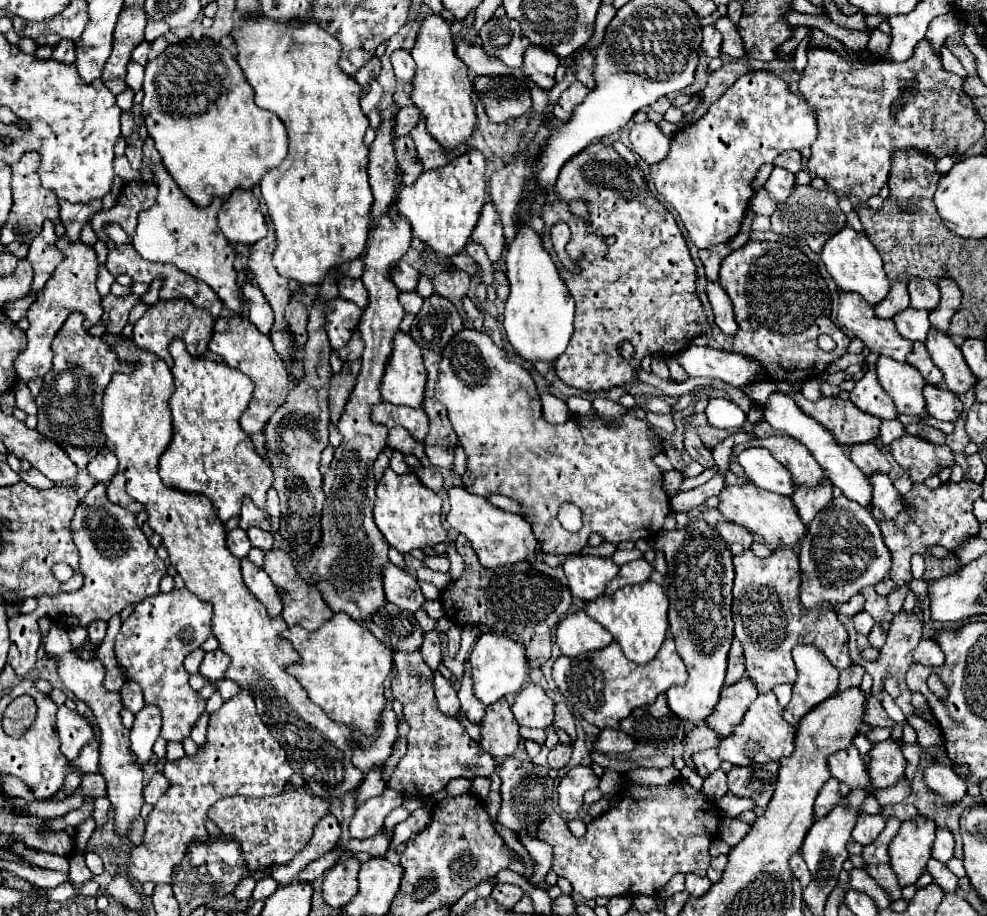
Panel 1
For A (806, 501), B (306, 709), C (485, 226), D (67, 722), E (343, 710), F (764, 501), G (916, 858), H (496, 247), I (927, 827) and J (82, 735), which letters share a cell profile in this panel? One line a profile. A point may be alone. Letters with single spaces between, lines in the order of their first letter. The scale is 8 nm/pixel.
A
B
C H
D J
E
F
G I

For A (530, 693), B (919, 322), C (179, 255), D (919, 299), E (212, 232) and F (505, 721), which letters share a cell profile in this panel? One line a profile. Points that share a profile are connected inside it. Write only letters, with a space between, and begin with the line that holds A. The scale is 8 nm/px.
A
B
C E
D
F

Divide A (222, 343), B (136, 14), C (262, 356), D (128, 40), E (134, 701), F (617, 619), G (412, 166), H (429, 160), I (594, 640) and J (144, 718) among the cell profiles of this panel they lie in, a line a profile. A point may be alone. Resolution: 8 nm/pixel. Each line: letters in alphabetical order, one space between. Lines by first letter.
A C
B D
E
F
G
H
I
J

